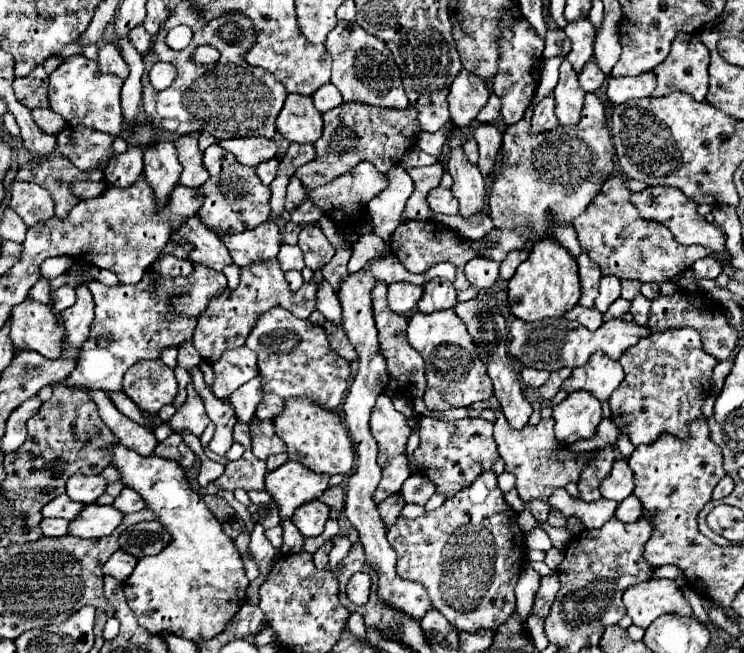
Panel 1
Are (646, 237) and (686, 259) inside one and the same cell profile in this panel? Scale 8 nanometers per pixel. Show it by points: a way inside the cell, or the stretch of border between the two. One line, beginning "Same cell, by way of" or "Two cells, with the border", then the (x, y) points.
Same cell, by way of (660, 261)

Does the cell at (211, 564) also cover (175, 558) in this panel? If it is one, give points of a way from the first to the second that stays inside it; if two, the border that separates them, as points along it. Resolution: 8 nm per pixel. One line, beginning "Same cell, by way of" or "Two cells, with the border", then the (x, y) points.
Same cell, by way of (204, 560)

